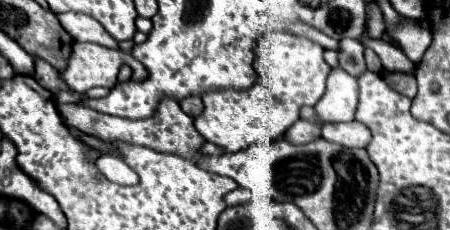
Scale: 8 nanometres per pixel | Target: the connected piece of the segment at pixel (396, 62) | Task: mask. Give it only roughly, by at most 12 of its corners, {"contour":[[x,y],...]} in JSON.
{"contour":[[365,42],[388,72],[411,72],[413,62],[389,42]]}

